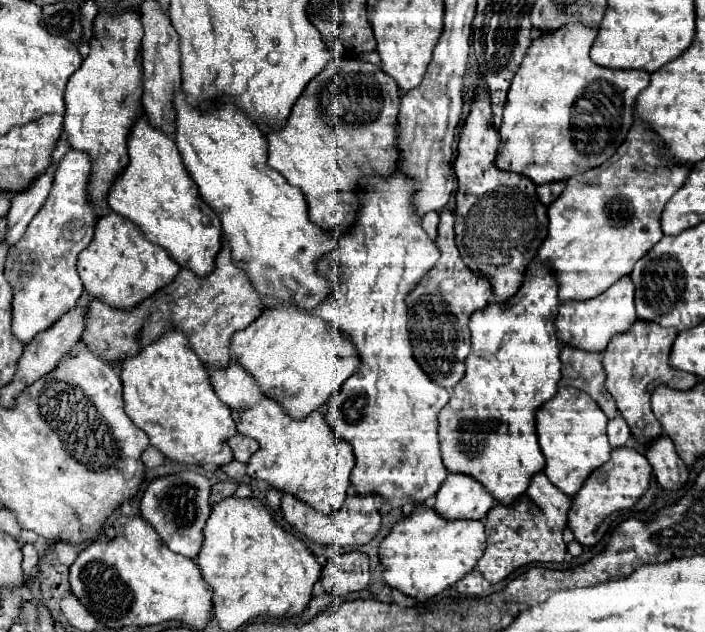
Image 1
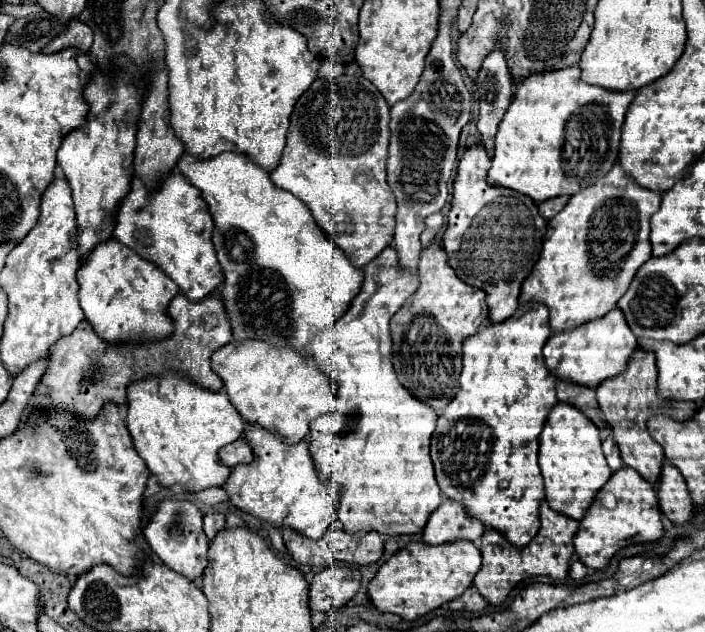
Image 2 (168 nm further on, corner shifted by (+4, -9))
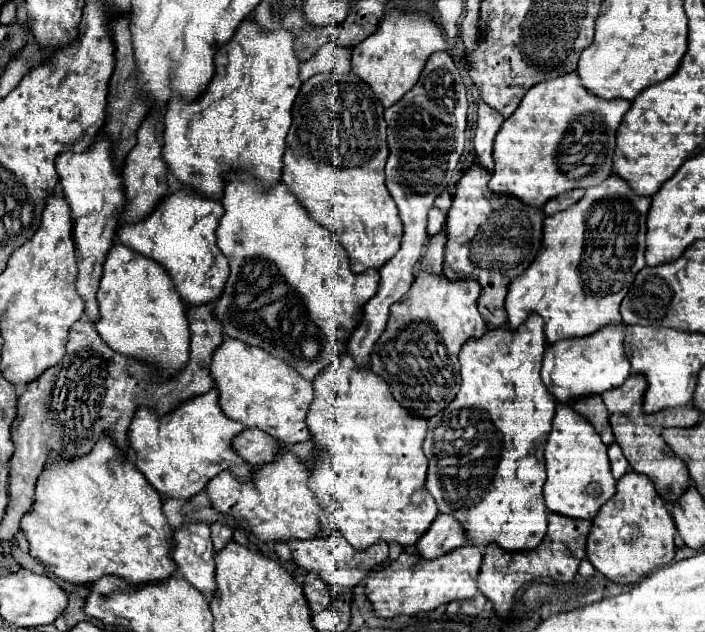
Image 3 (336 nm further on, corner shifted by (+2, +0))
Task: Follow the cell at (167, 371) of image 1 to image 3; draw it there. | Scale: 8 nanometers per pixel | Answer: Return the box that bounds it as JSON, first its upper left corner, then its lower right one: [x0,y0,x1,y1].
[129,388,251,500]

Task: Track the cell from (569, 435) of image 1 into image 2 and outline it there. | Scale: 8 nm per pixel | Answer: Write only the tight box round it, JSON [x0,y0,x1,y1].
[539,403,611,521]

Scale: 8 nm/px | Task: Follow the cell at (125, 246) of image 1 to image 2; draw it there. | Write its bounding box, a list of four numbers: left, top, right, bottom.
[77,237,179,339]

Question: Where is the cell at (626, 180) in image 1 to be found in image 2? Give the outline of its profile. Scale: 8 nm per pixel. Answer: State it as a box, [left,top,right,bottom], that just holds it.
[521,161,663,331]

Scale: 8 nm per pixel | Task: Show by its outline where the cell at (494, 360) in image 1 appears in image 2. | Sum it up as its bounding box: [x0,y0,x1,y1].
[431,301,557,547]

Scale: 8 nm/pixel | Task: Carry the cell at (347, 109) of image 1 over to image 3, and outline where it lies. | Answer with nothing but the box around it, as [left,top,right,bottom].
[283,74,401,274]

